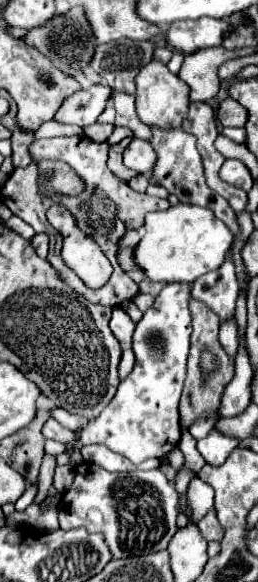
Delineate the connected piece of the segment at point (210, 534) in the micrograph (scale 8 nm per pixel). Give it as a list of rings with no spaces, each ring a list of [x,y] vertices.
[[[215,509],[207,511],[205,517],[197,523],[197,527],[199,527],[199,531],[201,531],[205,541],[219,541],[219,539],[223,539],[223,527],[217,521]]]

